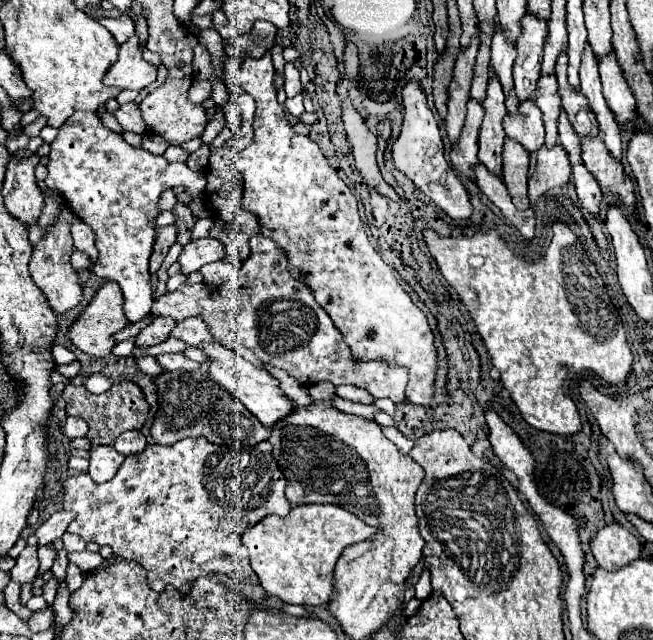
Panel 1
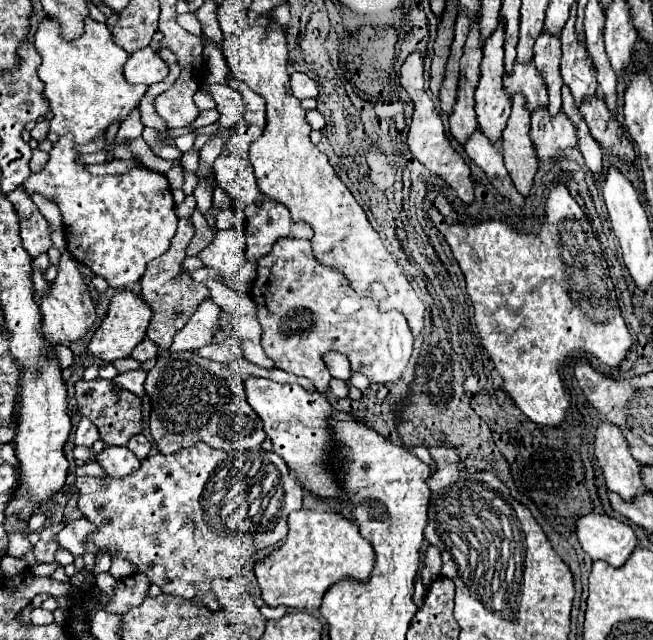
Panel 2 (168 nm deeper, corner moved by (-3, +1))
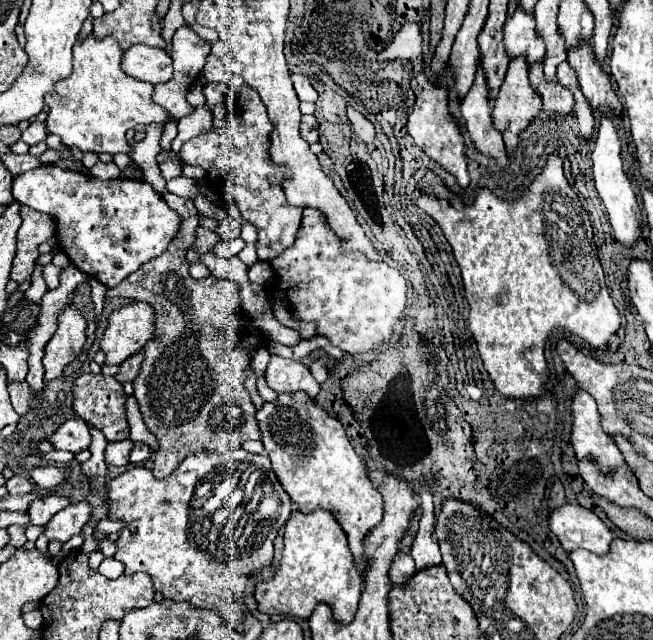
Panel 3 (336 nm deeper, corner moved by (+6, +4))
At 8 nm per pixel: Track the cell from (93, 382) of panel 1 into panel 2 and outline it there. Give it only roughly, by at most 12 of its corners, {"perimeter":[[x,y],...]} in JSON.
{"perimeter":[[146,371],[118,373],[112,381],[144,395]]}

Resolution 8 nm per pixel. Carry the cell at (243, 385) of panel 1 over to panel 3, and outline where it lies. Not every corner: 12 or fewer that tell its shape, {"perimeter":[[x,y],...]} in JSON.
{"perimeter":[[307,400],[265,402],[261,442],[303,514],[323,508],[357,568],[383,496],[343,424]]}

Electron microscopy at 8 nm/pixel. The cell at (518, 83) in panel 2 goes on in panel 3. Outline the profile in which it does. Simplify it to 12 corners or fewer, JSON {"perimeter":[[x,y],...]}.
{"perimeter":[[521,6],[505,22],[511,58],[527,62],[545,56],[535,16]]}

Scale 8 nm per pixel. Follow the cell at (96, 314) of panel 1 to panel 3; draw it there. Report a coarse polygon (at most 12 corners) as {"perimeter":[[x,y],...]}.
{"perimeter":[[147,302],[121,306],[101,340],[105,364],[121,364],[155,336]]}

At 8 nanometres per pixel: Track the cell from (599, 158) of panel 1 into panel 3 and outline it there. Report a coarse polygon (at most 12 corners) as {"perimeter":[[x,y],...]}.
{"perimeter":[[591,44],[567,54],[591,106],[621,108],[609,74]]}

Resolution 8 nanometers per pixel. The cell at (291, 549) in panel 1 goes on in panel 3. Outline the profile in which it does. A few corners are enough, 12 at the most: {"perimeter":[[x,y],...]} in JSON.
{"perimeter":[[327,510],[293,512],[259,612],[349,624],[363,590]]}

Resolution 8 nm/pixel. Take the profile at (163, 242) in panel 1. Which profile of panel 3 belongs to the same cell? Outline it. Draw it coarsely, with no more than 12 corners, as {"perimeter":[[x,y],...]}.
{"perimeter":[[199,212],[105,300],[149,302],[133,380],[153,476],[261,440],[243,386],[263,332],[189,274]]}

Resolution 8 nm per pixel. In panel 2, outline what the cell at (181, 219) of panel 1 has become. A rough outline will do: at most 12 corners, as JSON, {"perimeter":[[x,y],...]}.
{"perimeter":[[200,211],[190,221],[194,237],[186,255],[198,255],[212,241],[214,231]]}

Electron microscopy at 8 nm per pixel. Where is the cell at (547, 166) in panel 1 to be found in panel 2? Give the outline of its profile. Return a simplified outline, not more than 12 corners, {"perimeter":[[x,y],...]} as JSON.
{"perimeter":[[532,113],[530,139],[538,165],[578,145],[576,129],[560,113]]}

